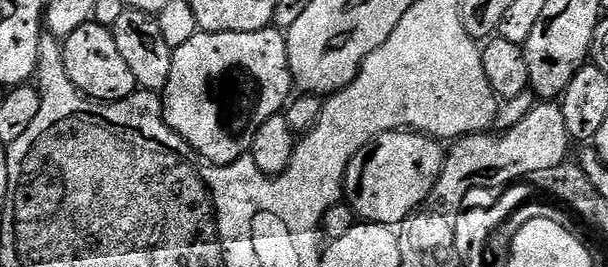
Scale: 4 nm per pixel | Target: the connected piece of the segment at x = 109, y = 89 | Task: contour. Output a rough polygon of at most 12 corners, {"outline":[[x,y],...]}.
{"outline":[[109,28],[63,40],[66,73],[83,95],[117,103],[138,90]]}

